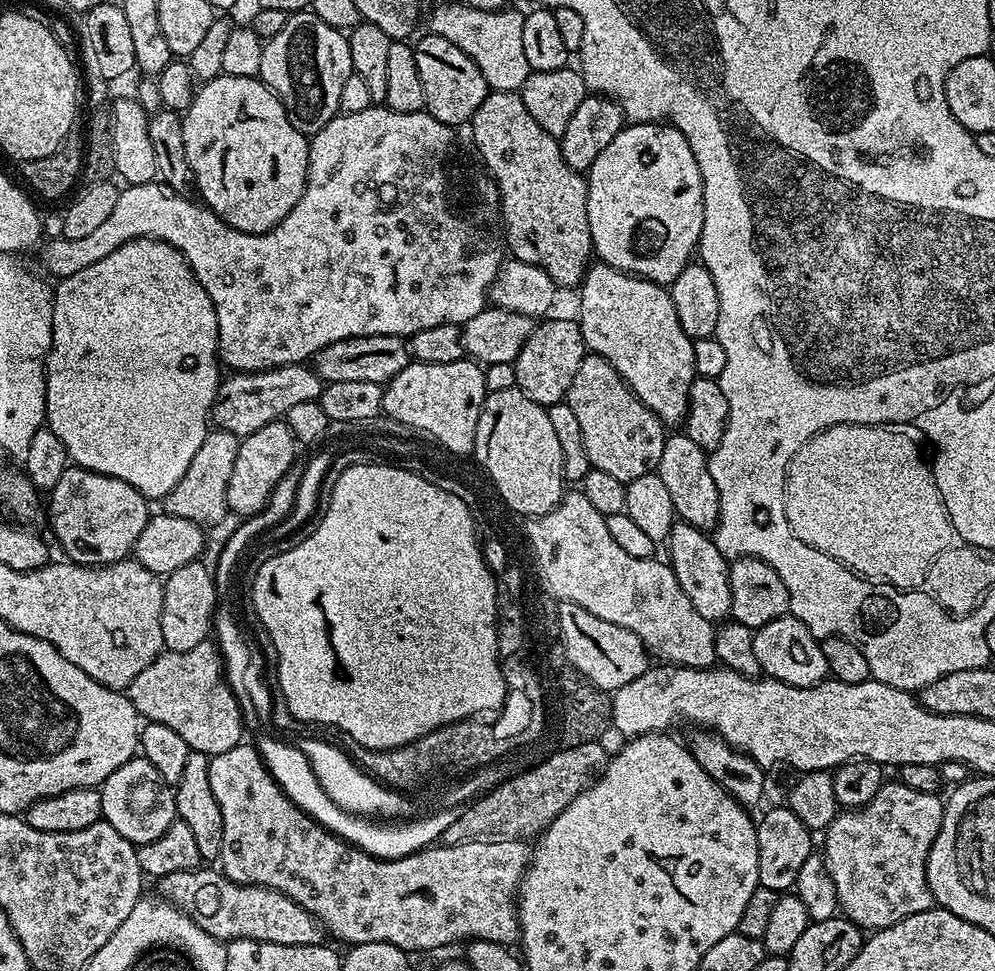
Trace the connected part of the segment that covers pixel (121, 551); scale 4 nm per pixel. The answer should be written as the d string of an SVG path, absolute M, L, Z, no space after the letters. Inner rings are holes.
M73 464L62 472L57 485L50 489L48 496L50 504L48 506L47 503L46 512L50 514L50 526L59 544L66 551L65 557L71 563L103 566L125 559L135 549L137 538L145 529L150 515L149 501L128 482L98 474L96 471L88 471Z

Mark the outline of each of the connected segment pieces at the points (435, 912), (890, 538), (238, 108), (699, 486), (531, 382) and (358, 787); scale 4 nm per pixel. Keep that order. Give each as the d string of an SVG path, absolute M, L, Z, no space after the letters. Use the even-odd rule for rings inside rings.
M247 742L235 744L230 750L211 757L210 766L210 790L214 790L214 798L218 798L218 806L222 810L222 850L218 861L219 871L226 878L230 878L235 884L257 884L263 888L273 888L298 902L298 906L314 917L324 927L329 937L337 936L345 940L345 945L365 944L366 942L386 942L398 946L403 952L415 954L415 952L428 952L431 948L444 948L447 944L456 944L470 940L489 940L505 946L512 946L520 939L520 918L518 915L518 889L521 880L524 879L524 869L530 863L530 848L524 840L507 840L506 842L466 842L465 844L445 844L424 848L421 852L410 854L406 858L397 860L379 860L362 850L353 848L352 845L329 832L308 816L297 804L295 804L283 790L278 782L268 772L264 760L259 751L252 748Z
M835 424L814 433L793 454L784 478L784 509L790 530L806 546L822 550L858 576L892 588L916 590L927 581L931 563L954 540L952 524L940 513L932 480L920 463L915 445L897 433Z
M218 75L213 80L205 80L199 85L198 91L192 98L192 105L183 113L182 142L186 146L186 162L190 162L190 170L194 181L195 191L200 192L199 199L218 218L222 218L234 230L242 230L246 234L262 235L271 228L276 228L298 206L298 198L302 198L304 185L308 183L308 145L309 137L302 135L290 122L286 110L279 98L272 93L272 89L263 80L251 76L250 78L234 78L233 76Z
M685 432L667 435L664 439L662 457L659 458L657 472L665 487L669 491L670 498L673 499L674 508L677 517L683 522L694 525L704 531L715 529L716 524L720 521L720 495L718 486L714 486L714 478L710 474L708 465L709 455L704 448L695 445Z
M552 318L541 319L533 327L530 338L526 338L526 346L522 346L514 361L516 387L521 388L534 402L545 406L561 403L567 397L570 382L574 382L574 374L578 374L578 366L582 366L586 355L582 330L575 319L548 319Z
M304 738L301 741L298 740L296 745L306 754L319 785L336 805L342 806L347 812L369 818L376 817L380 820L404 820L413 815L412 802L405 797L407 796L405 793L397 789L390 789L381 781L372 779L355 761L349 759L340 748L327 740Z

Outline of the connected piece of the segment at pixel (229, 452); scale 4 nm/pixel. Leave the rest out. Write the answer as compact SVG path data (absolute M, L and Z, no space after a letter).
M209 430L198 454L194 454L194 462L190 462L186 474L182 474L178 486L174 486L171 494L164 497L163 511L201 526L222 523L224 516L229 515L226 486L230 482L230 470L234 470L234 458L238 458L240 441L241 437L229 432Z

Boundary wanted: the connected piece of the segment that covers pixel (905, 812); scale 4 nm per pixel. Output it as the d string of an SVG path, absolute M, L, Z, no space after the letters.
M886 782L869 804L841 811L823 833L822 855L826 870L830 870L830 878L834 878L839 911L861 930L889 928L894 922L902 922L902 918L910 918L910 914L922 914L934 906L926 866L930 846L934 838L938 838L938 830L944 821L944 805L945 801L937 793L912 790L899 782Z

